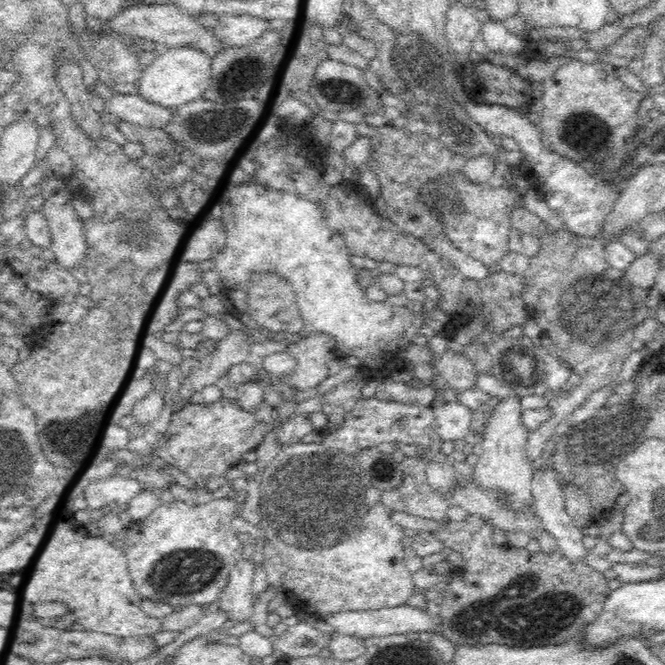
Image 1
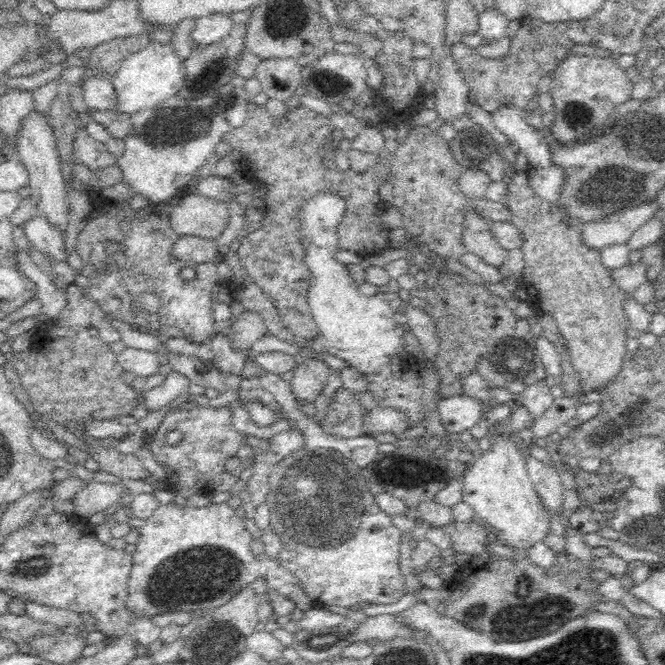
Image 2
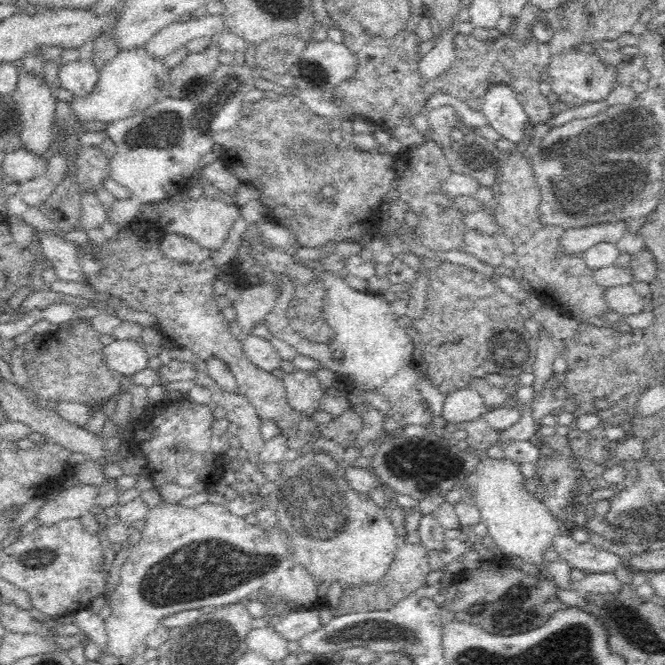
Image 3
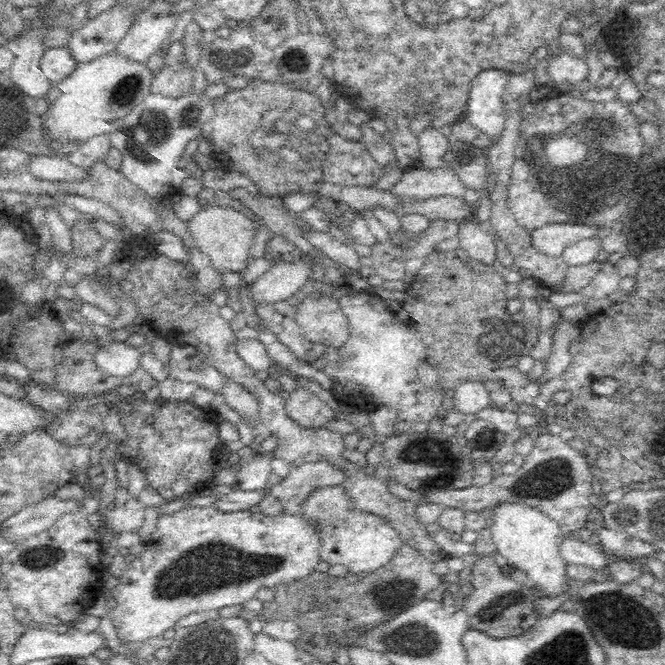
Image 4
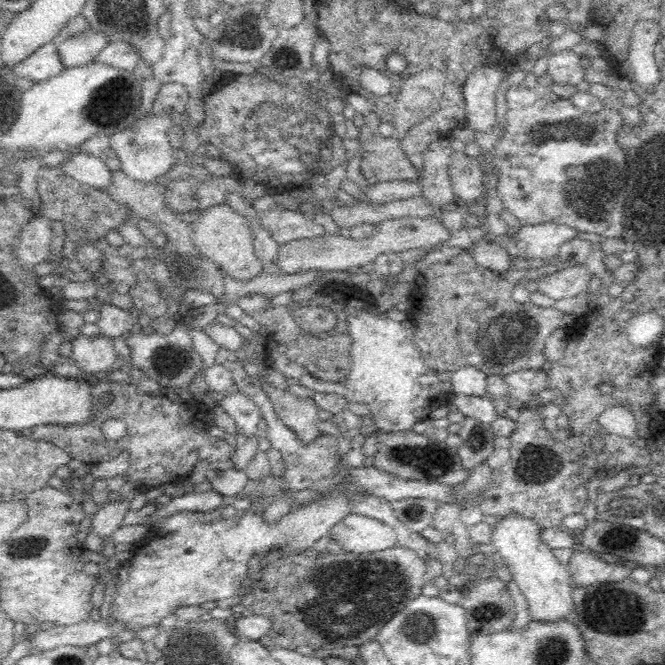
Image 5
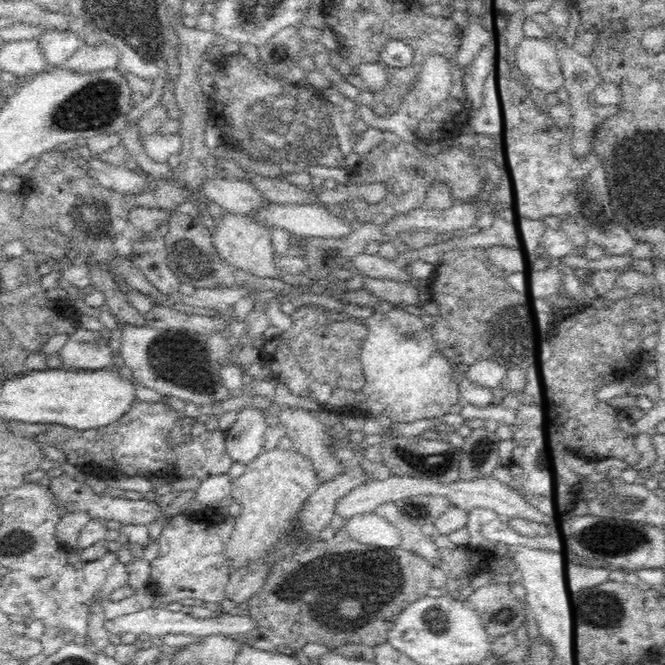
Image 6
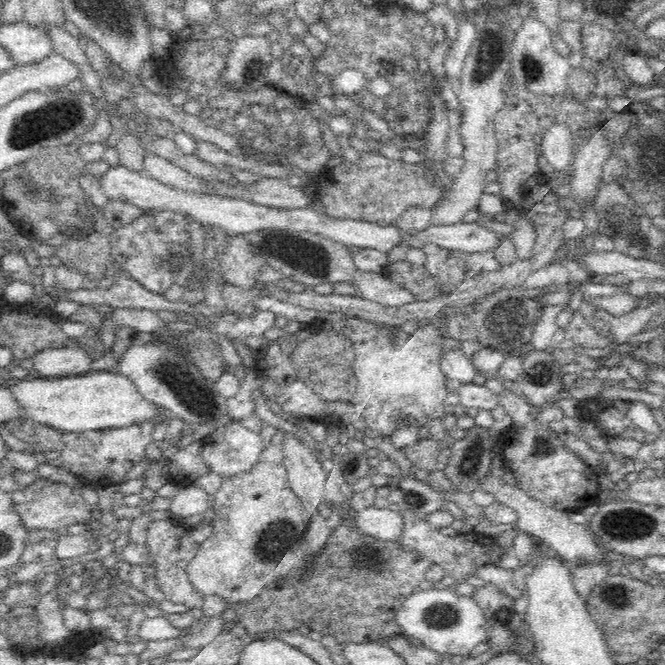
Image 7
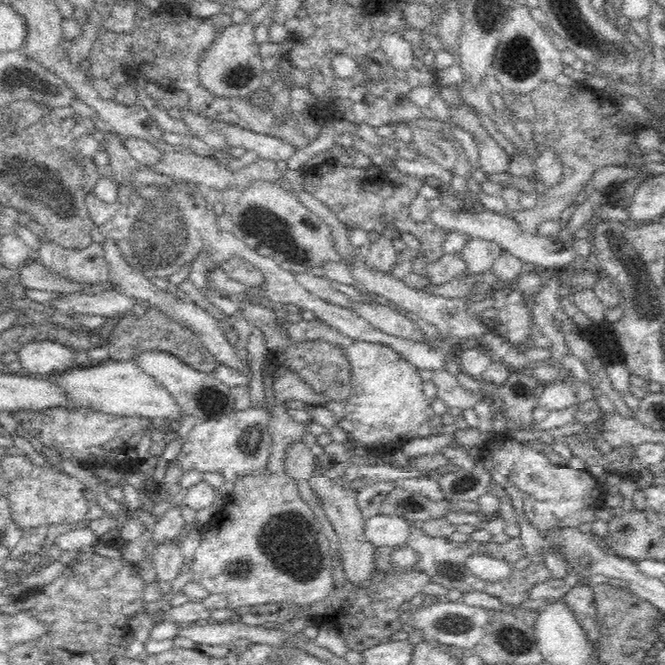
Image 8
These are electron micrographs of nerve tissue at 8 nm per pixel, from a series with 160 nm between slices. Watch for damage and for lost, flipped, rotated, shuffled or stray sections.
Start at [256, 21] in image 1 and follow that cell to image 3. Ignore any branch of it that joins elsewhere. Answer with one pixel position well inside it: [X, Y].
[173, 38]

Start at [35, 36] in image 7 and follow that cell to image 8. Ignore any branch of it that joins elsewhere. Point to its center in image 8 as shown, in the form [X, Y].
[8, 31]

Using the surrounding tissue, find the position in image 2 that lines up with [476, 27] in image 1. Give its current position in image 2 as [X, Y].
[485, 31]

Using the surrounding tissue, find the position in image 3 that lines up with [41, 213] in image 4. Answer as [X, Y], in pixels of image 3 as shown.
[35, 209]

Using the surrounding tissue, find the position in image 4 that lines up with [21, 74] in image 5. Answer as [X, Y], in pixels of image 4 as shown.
[27, 78]

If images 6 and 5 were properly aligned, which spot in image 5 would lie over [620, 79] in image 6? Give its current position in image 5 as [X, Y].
[630, 78]

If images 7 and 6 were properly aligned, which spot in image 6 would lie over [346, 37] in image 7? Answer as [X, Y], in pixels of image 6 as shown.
[358, 29]

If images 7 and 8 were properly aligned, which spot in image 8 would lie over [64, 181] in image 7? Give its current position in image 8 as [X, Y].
[61, 172]

